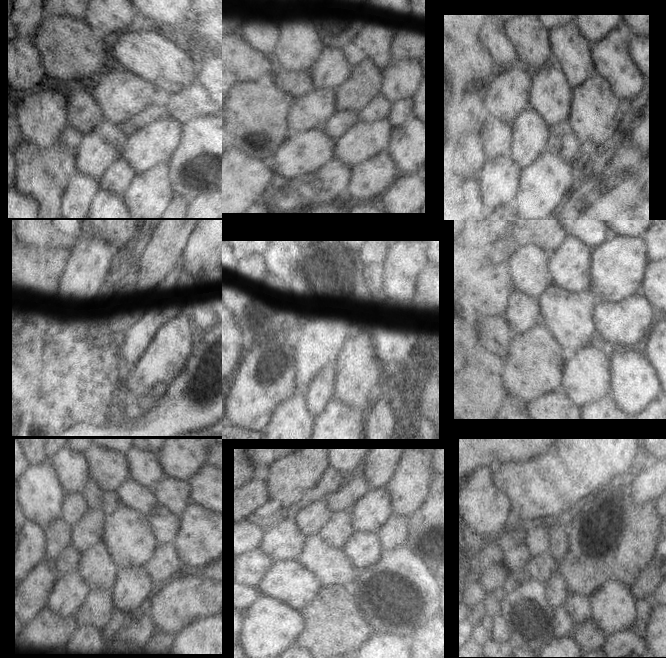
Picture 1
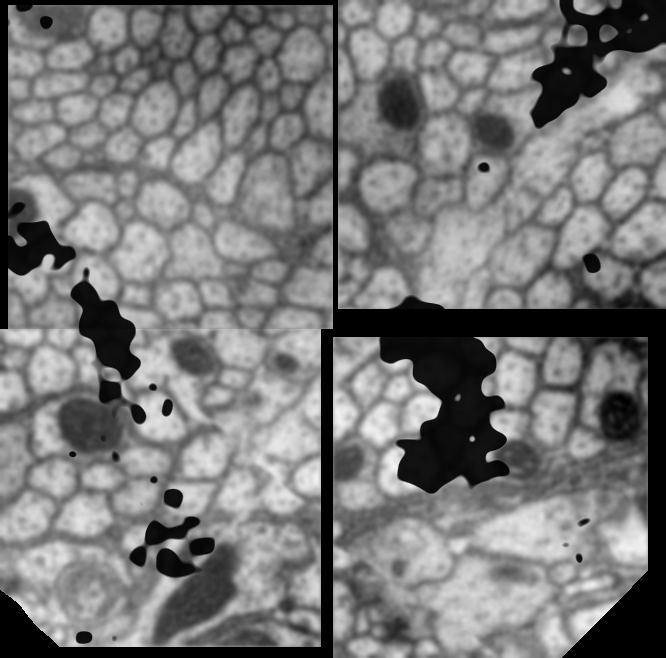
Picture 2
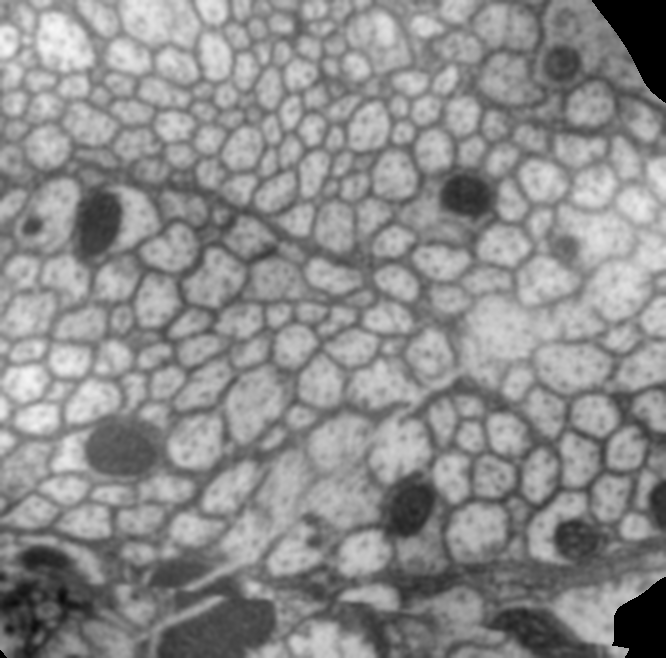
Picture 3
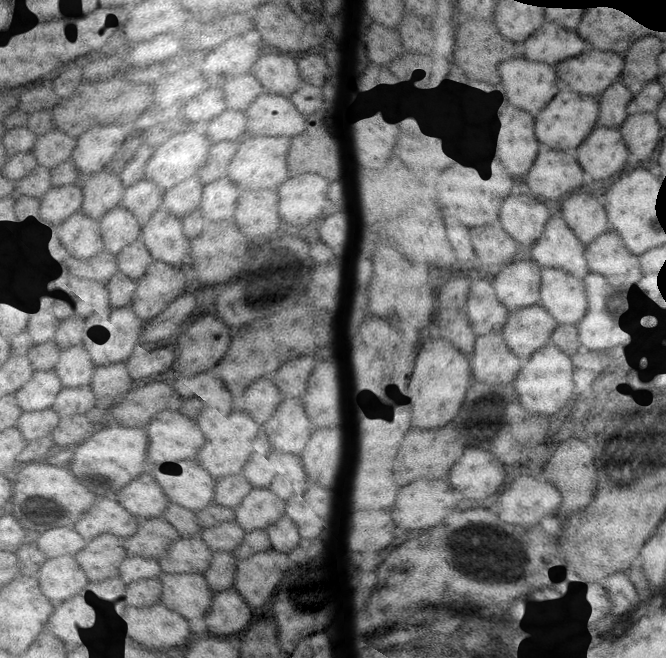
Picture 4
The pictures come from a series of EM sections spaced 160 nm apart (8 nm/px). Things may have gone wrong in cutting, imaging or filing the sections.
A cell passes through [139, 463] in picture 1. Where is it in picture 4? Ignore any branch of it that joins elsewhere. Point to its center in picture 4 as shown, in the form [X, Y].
[78, 233]

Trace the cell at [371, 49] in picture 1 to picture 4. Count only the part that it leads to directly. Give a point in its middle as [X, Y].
[110, 518]

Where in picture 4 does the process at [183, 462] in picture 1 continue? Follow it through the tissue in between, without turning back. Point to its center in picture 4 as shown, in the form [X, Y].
[118, 230]

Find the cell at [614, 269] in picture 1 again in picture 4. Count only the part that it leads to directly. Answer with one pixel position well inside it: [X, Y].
[562, 126]

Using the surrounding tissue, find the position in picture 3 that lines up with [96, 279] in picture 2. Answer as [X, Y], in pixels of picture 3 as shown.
[160, 308]

